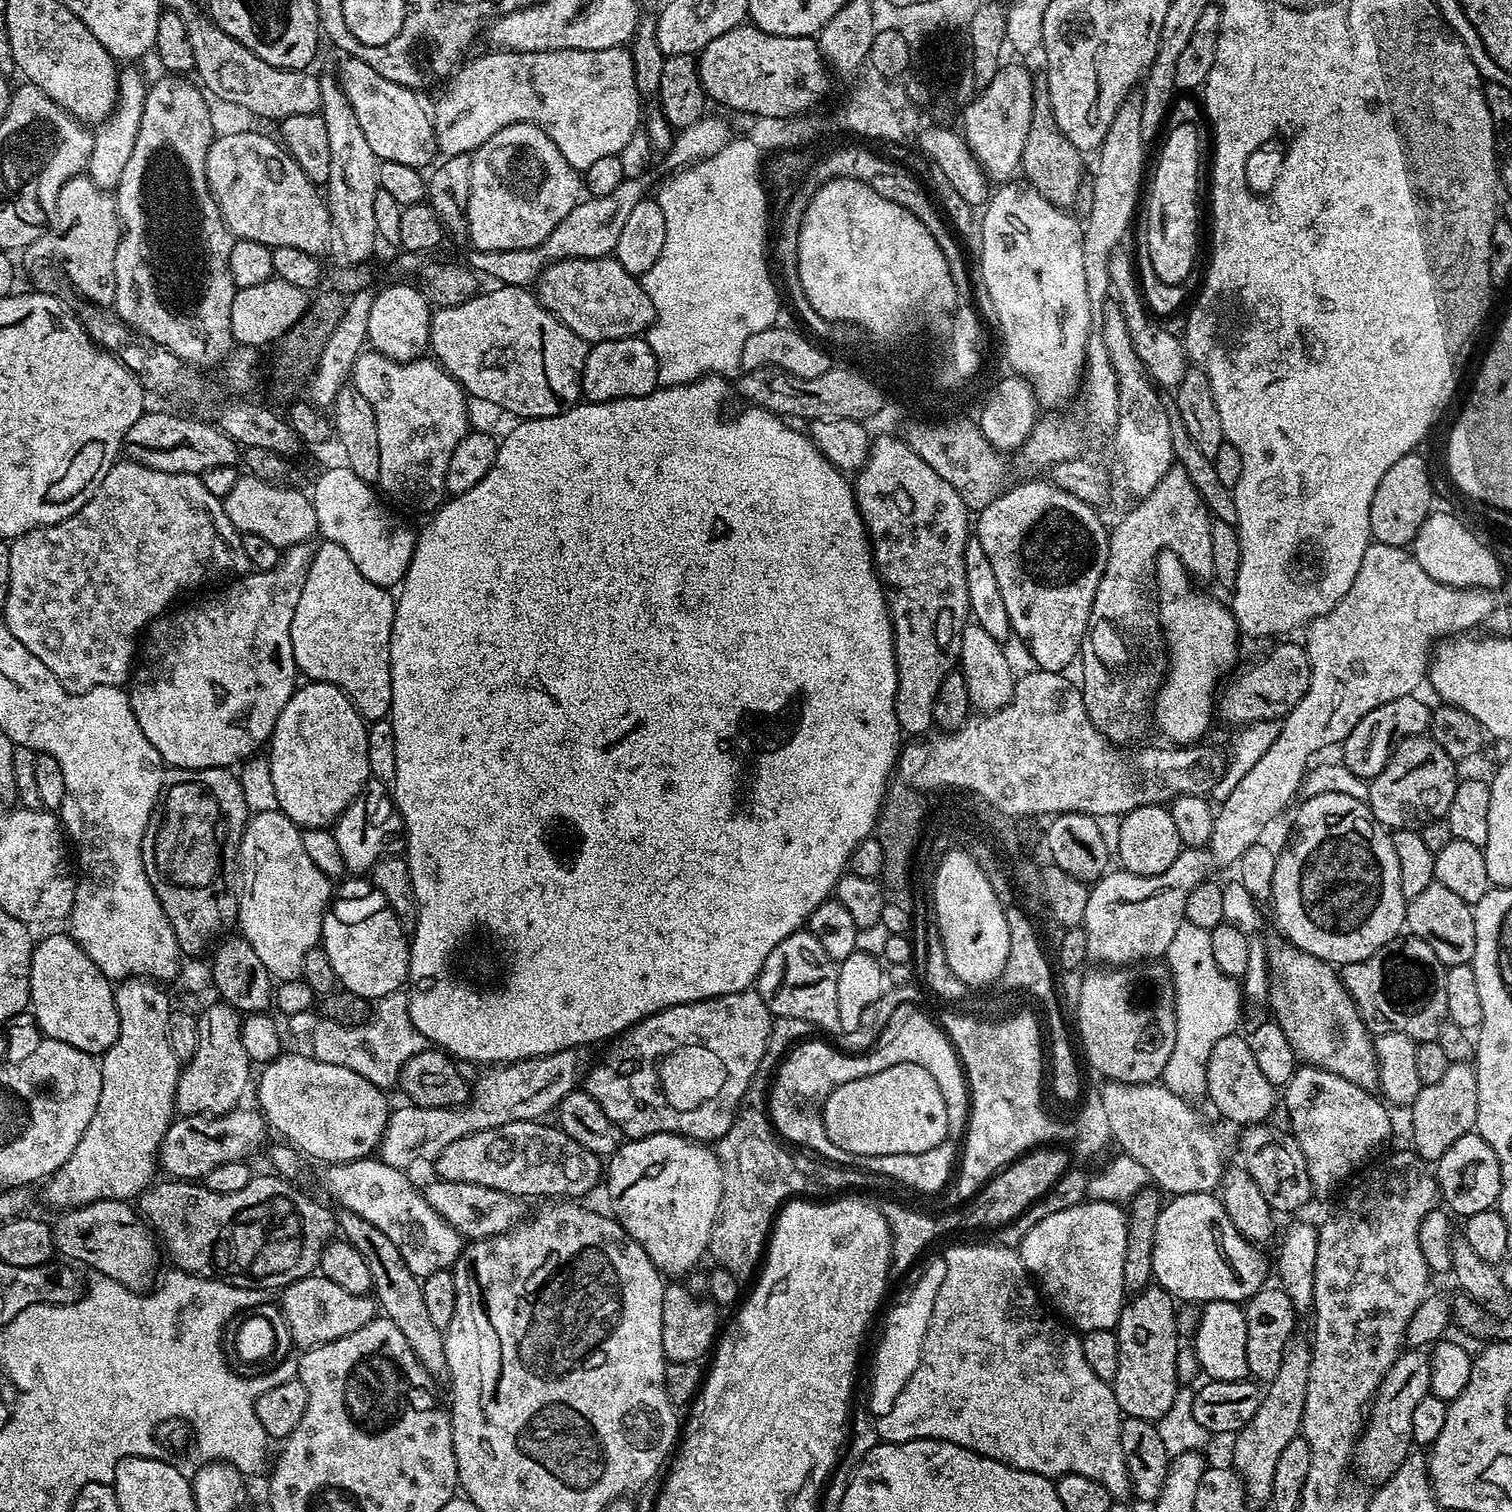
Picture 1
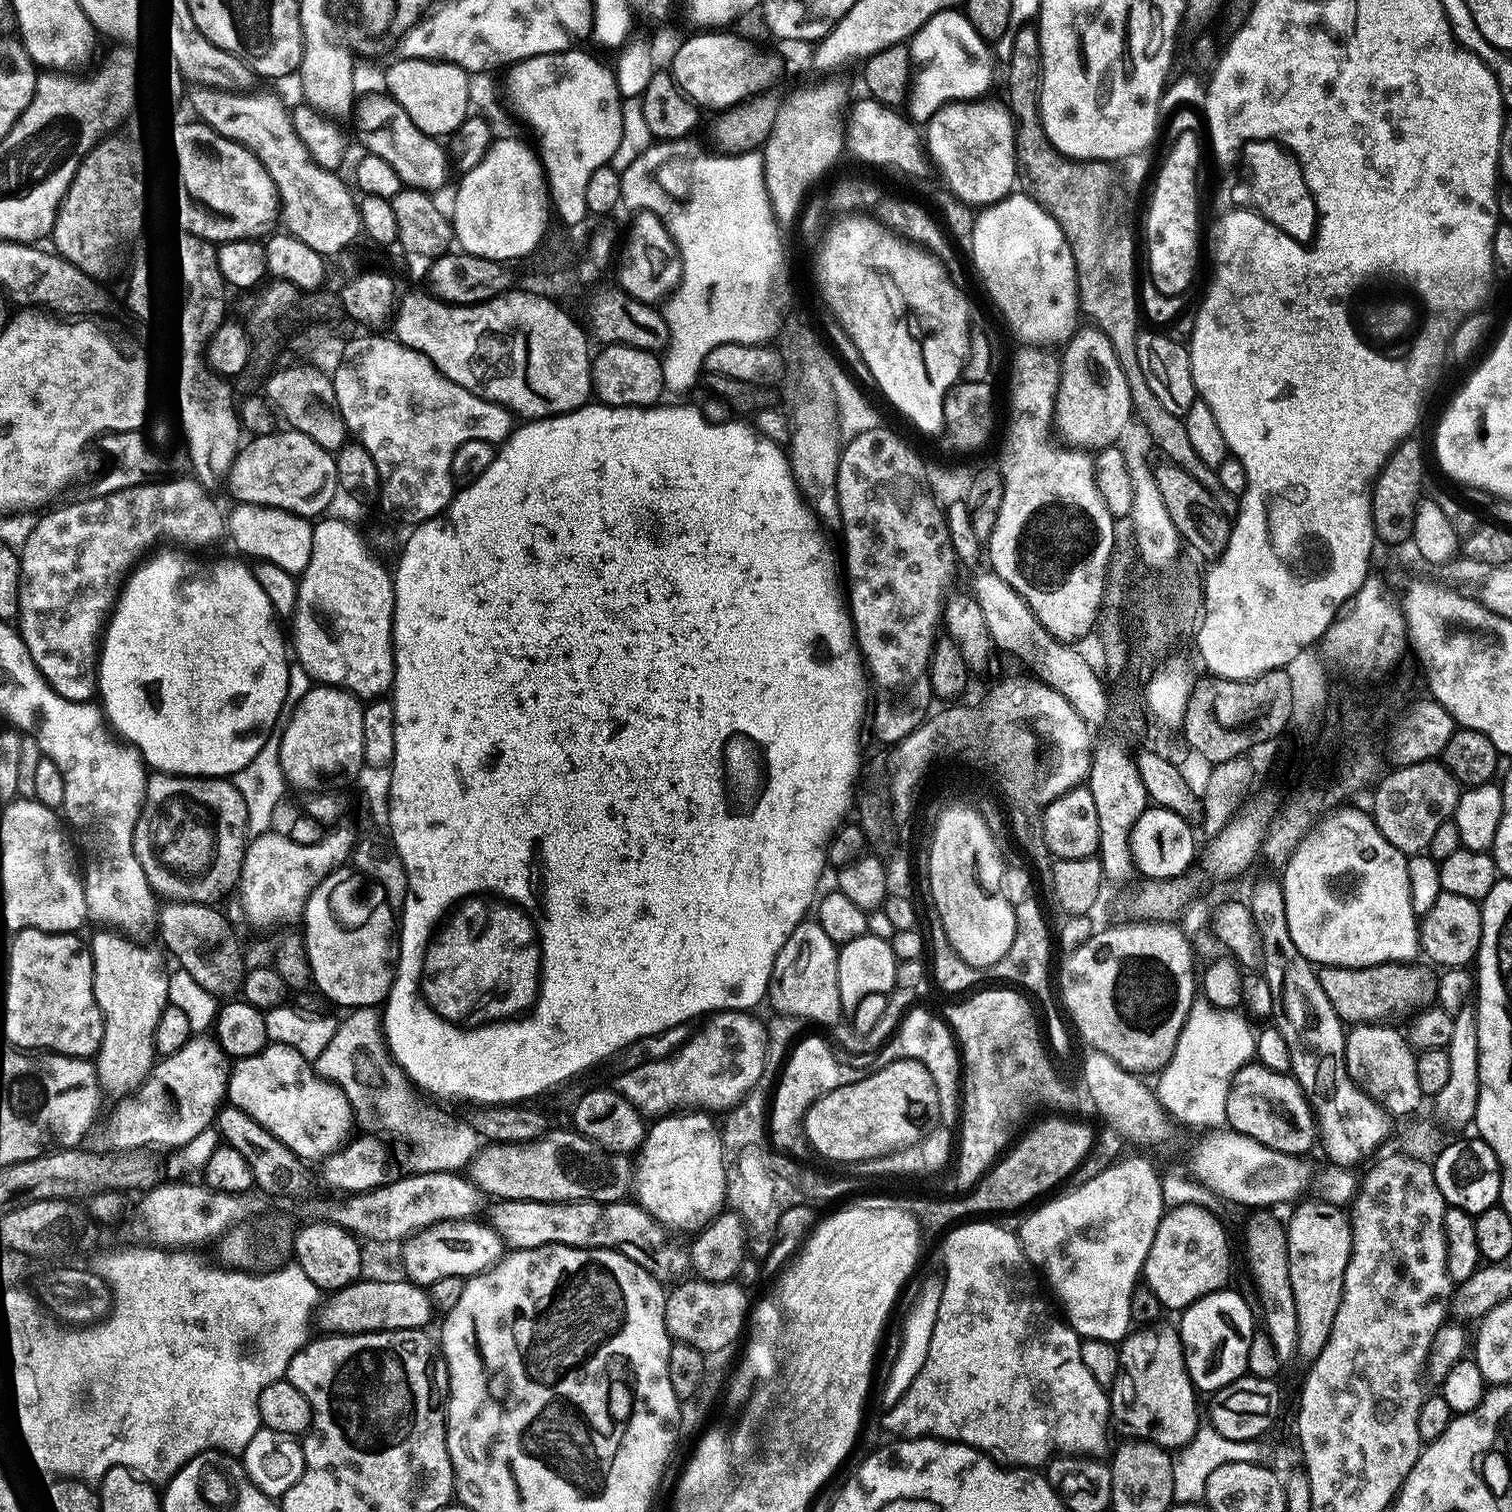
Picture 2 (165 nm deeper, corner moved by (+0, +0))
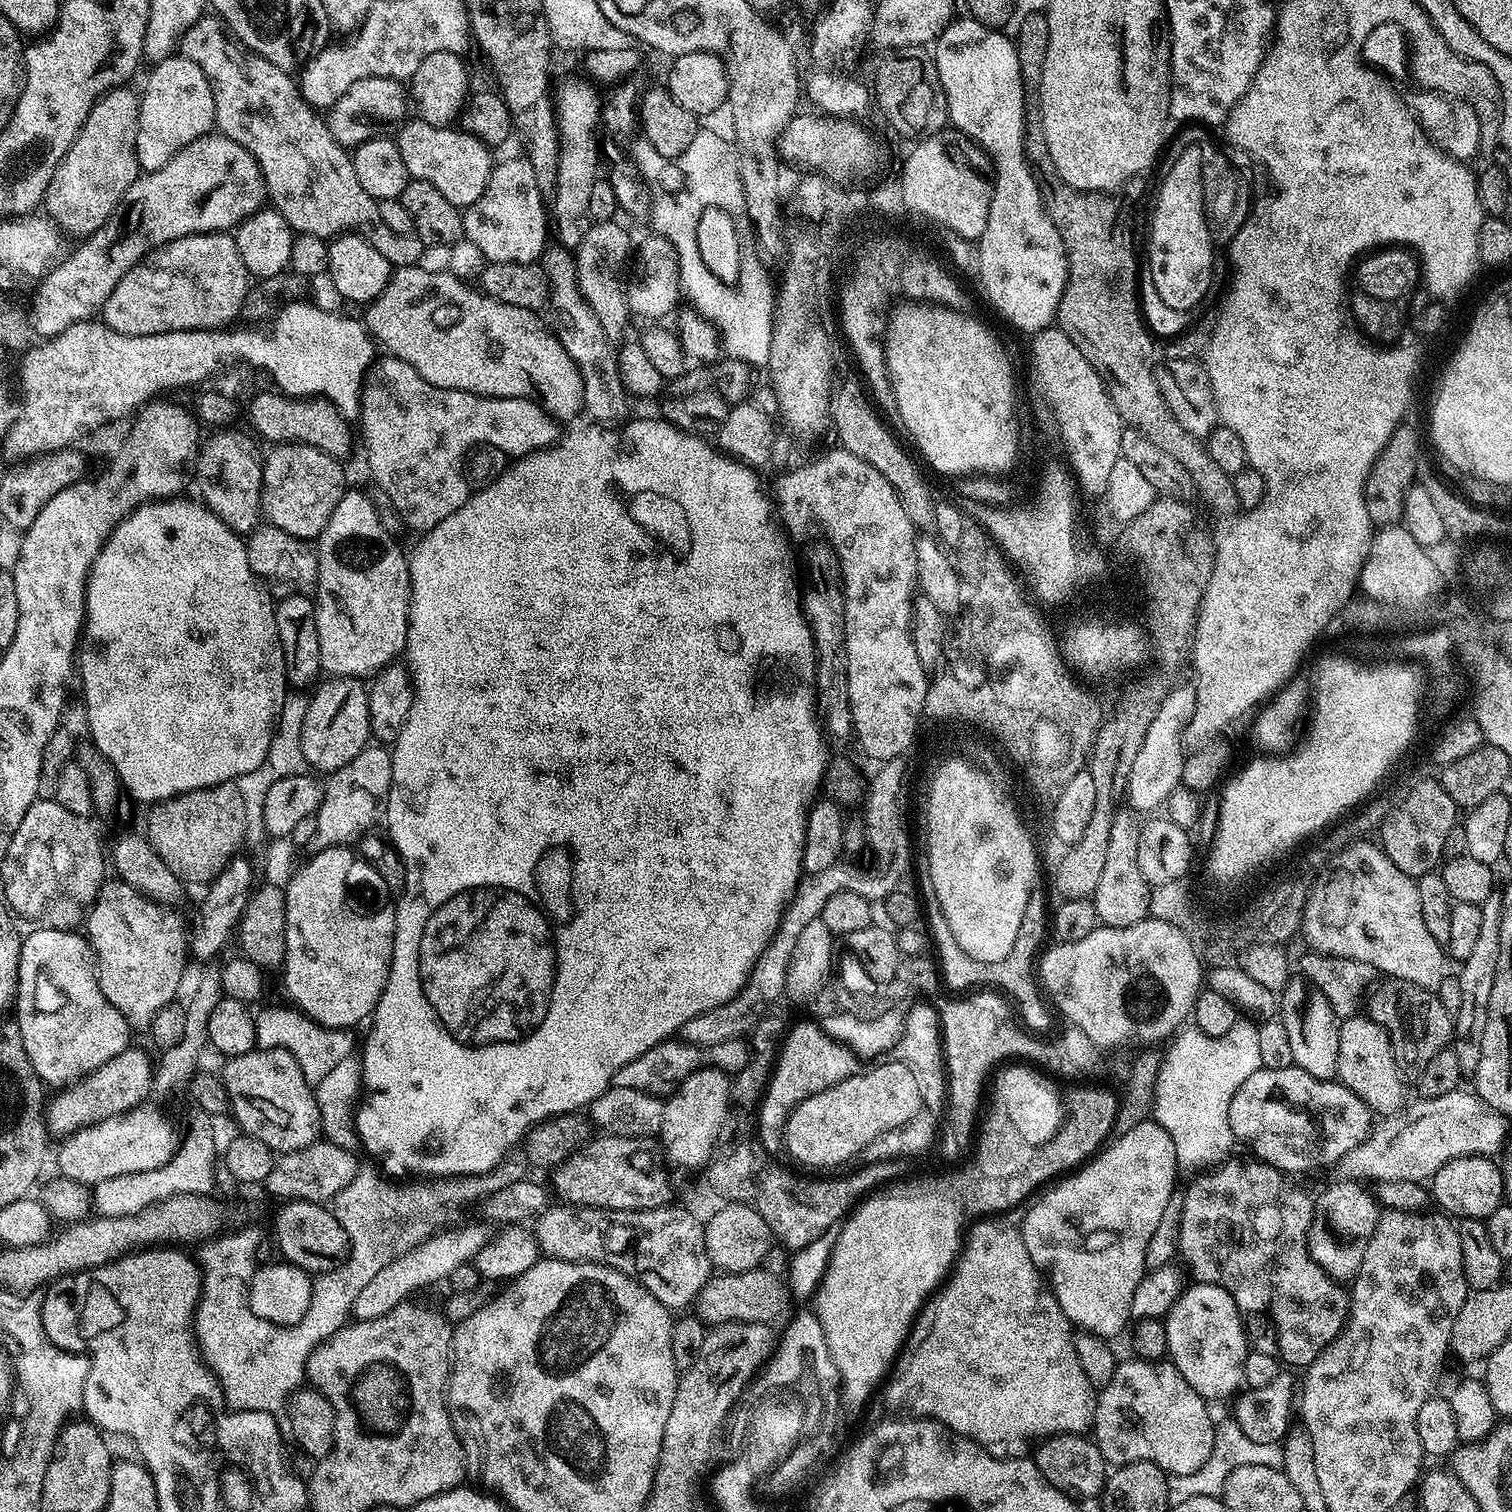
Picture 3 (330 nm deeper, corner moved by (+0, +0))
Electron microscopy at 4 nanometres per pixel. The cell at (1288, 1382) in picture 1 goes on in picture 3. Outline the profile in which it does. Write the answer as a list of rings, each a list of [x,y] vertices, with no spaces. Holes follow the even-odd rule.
[[[1345,1178],[1330,1185],[1314,1204],[1308,1249],[1324,1272],[1337,1282],[1348,1282],[1355,1277],[1362,1266],[1362,1254],[1366,1254],[1366,1246],[1380,1221],[1381,1205],[1375,1195],[1364,1187],[1359,1180]]]

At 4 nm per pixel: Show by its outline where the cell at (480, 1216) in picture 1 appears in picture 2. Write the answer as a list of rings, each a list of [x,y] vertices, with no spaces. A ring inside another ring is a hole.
[[[496,1200],[486,1216],[509,1249],[570,1244],[579,1248],[614,1248],[626,1254],[661,1282],[676,1282],[689,1271],[689,1253],[668,1241],[669,1229],[635,1202],[600,1204],[597,1200],[568,1200],[565,1204],[533,1200]]]

